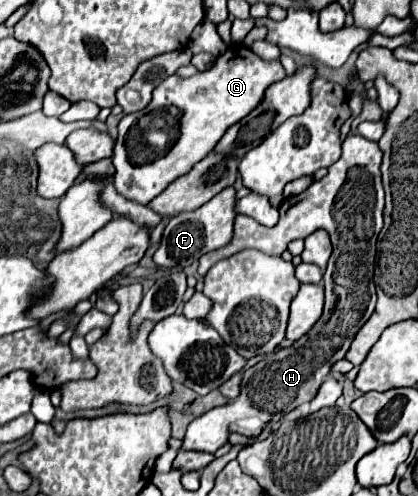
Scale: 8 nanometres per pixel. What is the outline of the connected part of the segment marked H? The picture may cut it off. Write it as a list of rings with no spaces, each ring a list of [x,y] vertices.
[[[349,134],[343,144],[341,158],[329,168],[327,176],[313,182],[299,196],[285,198],[279,206],[281,218],[273,228],[259,226],[253,218],[239,214],[235,218],[235,236],[233,240],[215,252],[203,254],[199,258],[199,276],[205,276],[207,270],[245,248],[255,248],[267,254],[281,256],[287,250],[287,244],[297,238],[307,238],[309,232],[325,228],[333,238],[333,262],[327,264],[323,274],[325,286],[325,312],[315,322],[315,326],[293,346],[287,346],[253,368],[243,372],[241,394],[231,400],[227,406],[213,408],[197,416],[183,438],[185,450],[217,452],[223,444],[229,442],[229,434],[237,432],[245,437],[256,437],[267,424],[279,422],[295,406],[315,398],[321,382],[331,370],[331,364],[341,360],[351,346],[357,330],[369,320],[375,310],[375,282],[373,282],[373,262],[375,262],[375,242],[383,228],[383,206],[385,192],[381,184],[381,158],[383,152],[377,142],[371,142],[359,134]]]

